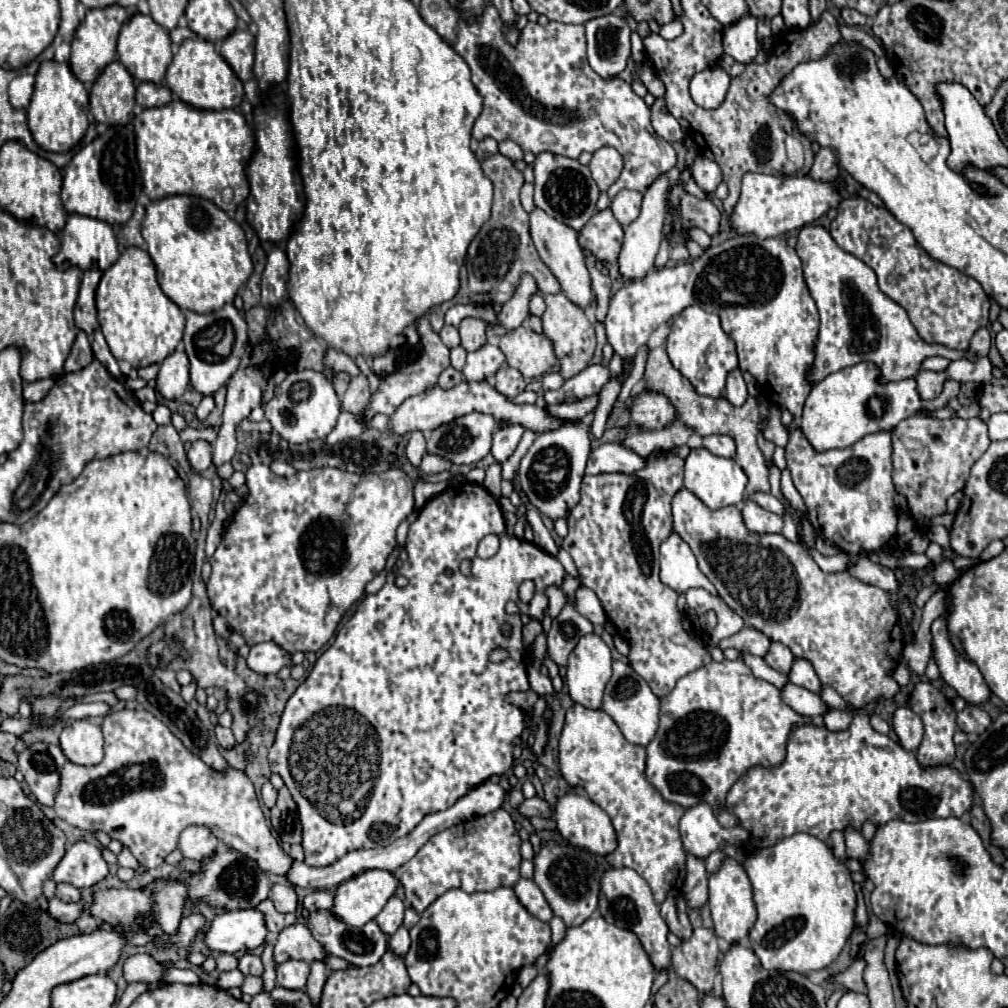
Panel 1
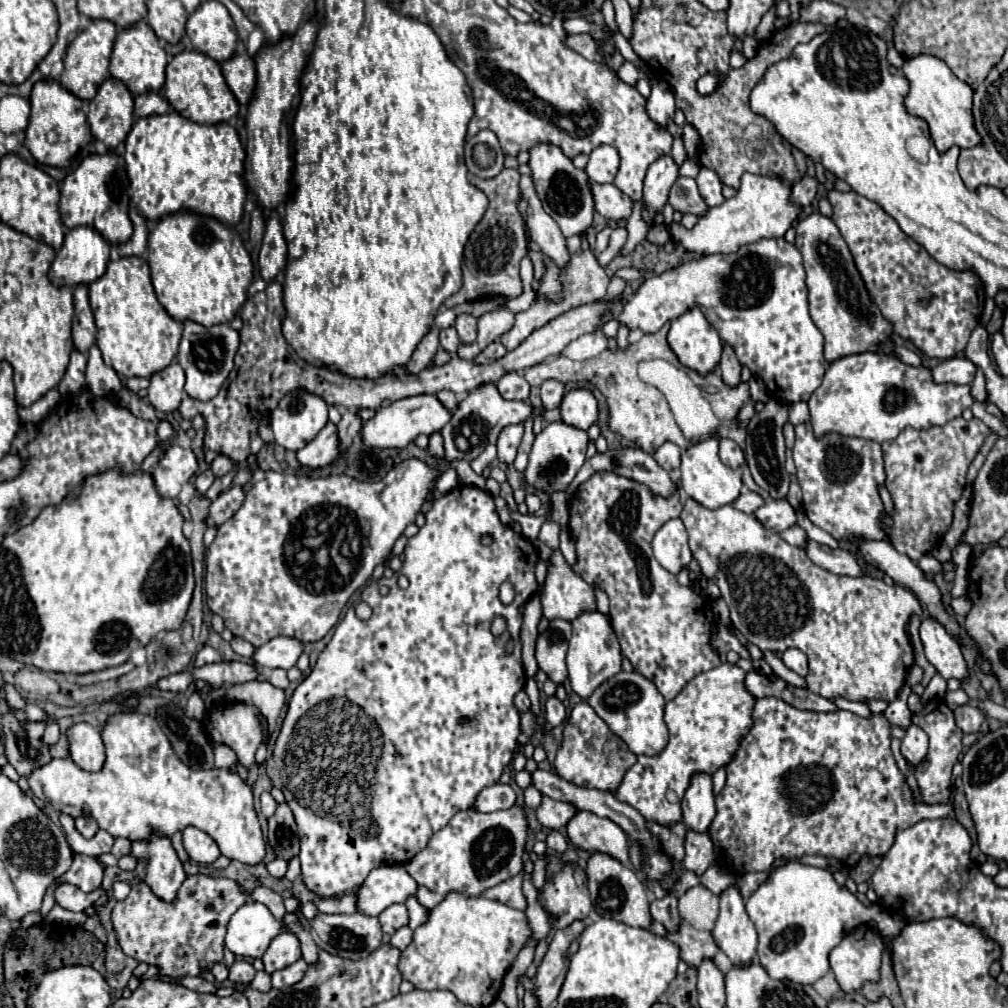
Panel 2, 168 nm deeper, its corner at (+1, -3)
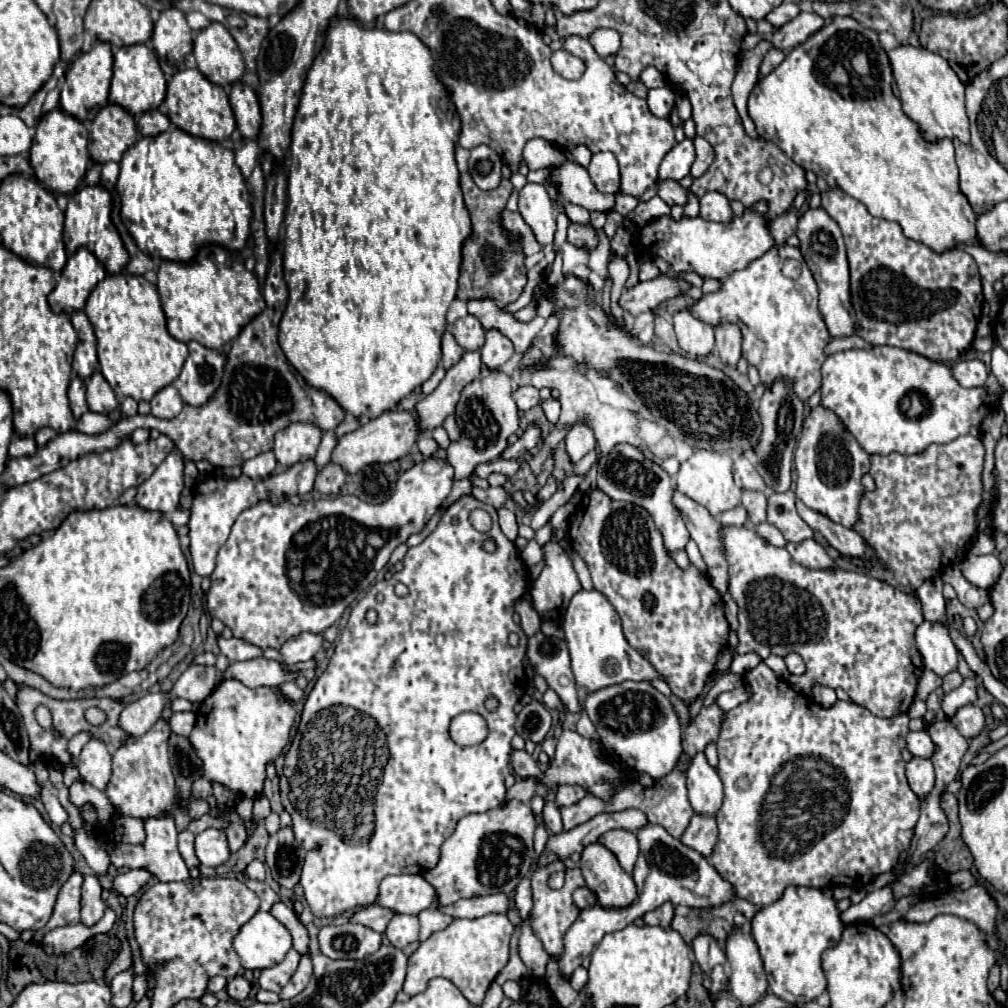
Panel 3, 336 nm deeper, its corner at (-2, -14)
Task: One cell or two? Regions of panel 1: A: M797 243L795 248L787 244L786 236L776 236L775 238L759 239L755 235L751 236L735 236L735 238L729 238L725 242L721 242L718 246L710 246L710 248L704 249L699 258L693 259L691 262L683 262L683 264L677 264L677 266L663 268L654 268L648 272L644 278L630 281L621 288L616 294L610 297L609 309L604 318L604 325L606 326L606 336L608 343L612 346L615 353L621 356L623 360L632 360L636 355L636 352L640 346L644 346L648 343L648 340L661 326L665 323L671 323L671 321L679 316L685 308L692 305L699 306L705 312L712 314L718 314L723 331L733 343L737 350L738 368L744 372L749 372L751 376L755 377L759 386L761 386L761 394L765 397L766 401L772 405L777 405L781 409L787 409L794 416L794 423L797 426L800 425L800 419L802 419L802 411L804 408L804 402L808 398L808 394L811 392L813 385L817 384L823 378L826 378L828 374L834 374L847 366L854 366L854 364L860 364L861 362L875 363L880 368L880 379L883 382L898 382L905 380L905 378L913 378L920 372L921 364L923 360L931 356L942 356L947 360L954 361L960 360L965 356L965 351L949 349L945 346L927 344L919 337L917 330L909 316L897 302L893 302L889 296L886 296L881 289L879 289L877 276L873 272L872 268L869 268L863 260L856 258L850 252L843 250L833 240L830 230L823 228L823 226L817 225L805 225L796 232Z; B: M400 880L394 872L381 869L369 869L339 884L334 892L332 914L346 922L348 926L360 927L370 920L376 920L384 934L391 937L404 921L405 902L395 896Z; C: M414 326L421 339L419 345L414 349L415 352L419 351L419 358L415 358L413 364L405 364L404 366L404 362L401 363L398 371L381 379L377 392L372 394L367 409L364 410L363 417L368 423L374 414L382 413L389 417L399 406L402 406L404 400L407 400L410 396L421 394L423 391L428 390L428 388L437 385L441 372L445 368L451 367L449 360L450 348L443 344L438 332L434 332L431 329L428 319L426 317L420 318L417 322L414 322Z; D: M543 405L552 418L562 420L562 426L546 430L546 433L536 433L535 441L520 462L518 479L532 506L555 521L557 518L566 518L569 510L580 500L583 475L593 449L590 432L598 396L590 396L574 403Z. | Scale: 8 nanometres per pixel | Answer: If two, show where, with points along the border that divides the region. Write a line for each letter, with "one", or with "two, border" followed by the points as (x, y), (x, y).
A: two, border (795, 247), (801, 262), (803, 278), (819, 319), (812, 367), (807, 375), (812, 385)
B: two, border (394, 895), (384, 904), (374, 918)
C: one
D: two, border (594, 409), (580, 417), (562, 421)

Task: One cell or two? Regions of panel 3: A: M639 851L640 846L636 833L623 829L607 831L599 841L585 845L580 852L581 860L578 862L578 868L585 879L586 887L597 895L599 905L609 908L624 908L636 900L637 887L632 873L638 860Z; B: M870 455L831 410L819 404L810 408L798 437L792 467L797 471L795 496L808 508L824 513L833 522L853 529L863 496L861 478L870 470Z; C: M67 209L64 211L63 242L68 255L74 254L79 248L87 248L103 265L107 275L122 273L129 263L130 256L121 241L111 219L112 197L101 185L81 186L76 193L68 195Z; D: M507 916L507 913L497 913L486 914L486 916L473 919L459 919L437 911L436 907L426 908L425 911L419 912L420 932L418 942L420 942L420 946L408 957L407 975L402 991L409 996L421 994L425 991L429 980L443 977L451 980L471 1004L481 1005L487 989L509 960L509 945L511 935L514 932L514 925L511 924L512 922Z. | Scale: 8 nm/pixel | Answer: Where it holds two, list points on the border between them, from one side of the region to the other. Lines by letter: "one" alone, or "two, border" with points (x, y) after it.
A: two, border (598, 842), (602, 843), (614, 855), (618, 863), (631, 875)
B: one
C: one
D: two, border (456, 919), (453, 919), (439, 931), (431, 933), (420, 943)

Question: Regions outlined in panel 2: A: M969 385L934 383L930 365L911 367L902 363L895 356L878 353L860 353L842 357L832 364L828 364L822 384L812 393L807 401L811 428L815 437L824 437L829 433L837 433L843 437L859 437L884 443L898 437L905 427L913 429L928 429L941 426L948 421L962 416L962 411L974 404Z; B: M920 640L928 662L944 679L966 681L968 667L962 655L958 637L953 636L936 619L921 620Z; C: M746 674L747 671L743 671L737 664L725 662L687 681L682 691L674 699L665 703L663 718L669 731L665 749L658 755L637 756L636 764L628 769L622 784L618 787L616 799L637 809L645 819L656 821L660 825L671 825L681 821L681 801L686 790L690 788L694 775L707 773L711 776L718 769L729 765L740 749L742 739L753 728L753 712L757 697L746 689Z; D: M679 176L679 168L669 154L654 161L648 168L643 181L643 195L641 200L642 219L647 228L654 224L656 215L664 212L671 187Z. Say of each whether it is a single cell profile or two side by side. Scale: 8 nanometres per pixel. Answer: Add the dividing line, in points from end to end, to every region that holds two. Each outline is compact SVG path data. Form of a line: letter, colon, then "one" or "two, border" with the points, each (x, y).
A: one
B: one
C: one
D: one

